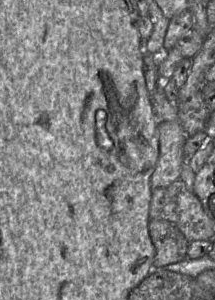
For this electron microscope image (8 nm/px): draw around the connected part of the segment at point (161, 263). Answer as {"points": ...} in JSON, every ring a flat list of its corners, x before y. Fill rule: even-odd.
{"points":[[151,219,149,233,156,249,153,269,161,269,187,257,190,242,173,223,163,219]]}

